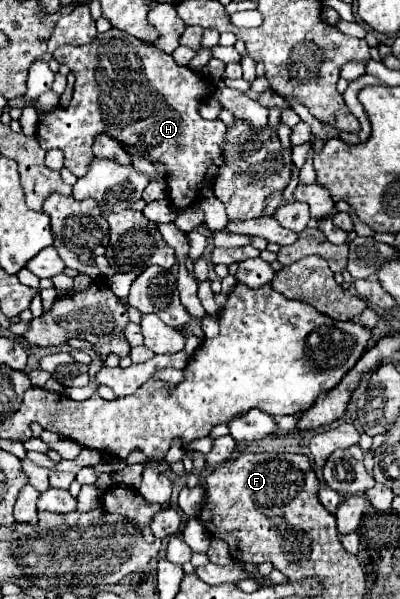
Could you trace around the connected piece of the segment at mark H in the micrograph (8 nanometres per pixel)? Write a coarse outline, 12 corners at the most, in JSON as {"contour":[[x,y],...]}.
{"contour":[[114,27],[54,59],[68,107],[38,143],[82,177],[94,137],[166,165],[170,201],[200,201],[226,125],[172,55]]}

